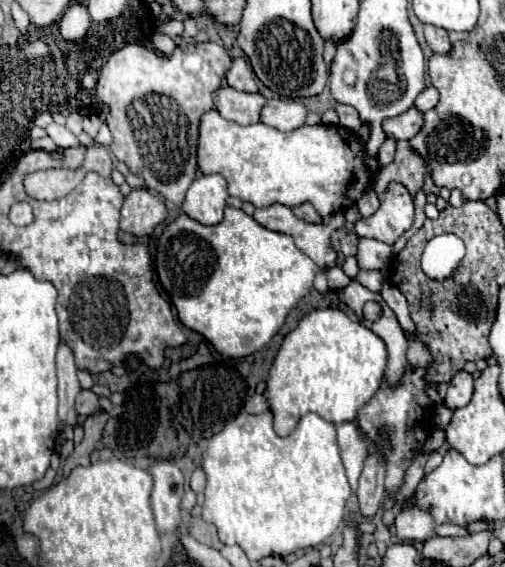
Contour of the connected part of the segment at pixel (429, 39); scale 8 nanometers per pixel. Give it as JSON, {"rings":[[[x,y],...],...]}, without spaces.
{"rings":[[[426,25],[424,35],[426,35],[426,43],[432,51],[436,51],[436,53],[448,53],[450,51],[450,41],[448,41],[448,31],[446,29]]]}

